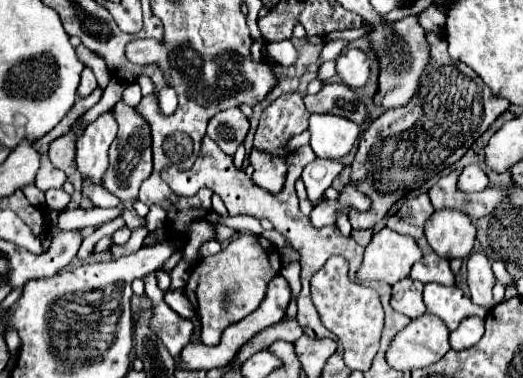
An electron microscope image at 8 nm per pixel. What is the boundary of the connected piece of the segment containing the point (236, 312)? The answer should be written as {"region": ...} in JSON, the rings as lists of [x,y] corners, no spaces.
{"region":[[[240,233],[228,243],[228,247],[224,247],[220,253],[212,257],[202,259],[198,267],[192,271],[188,285],[184,287],[184,293],[198,313],[204,345],[220,343],[220,335],[228,325],[238,323],[254,309],[258,309],[266,295],[268,283],[278,275],[280,269],[280,267],[276,267],[276,271],[272,269],[268,259],[270,251],[274,249],[264,237]]]}

